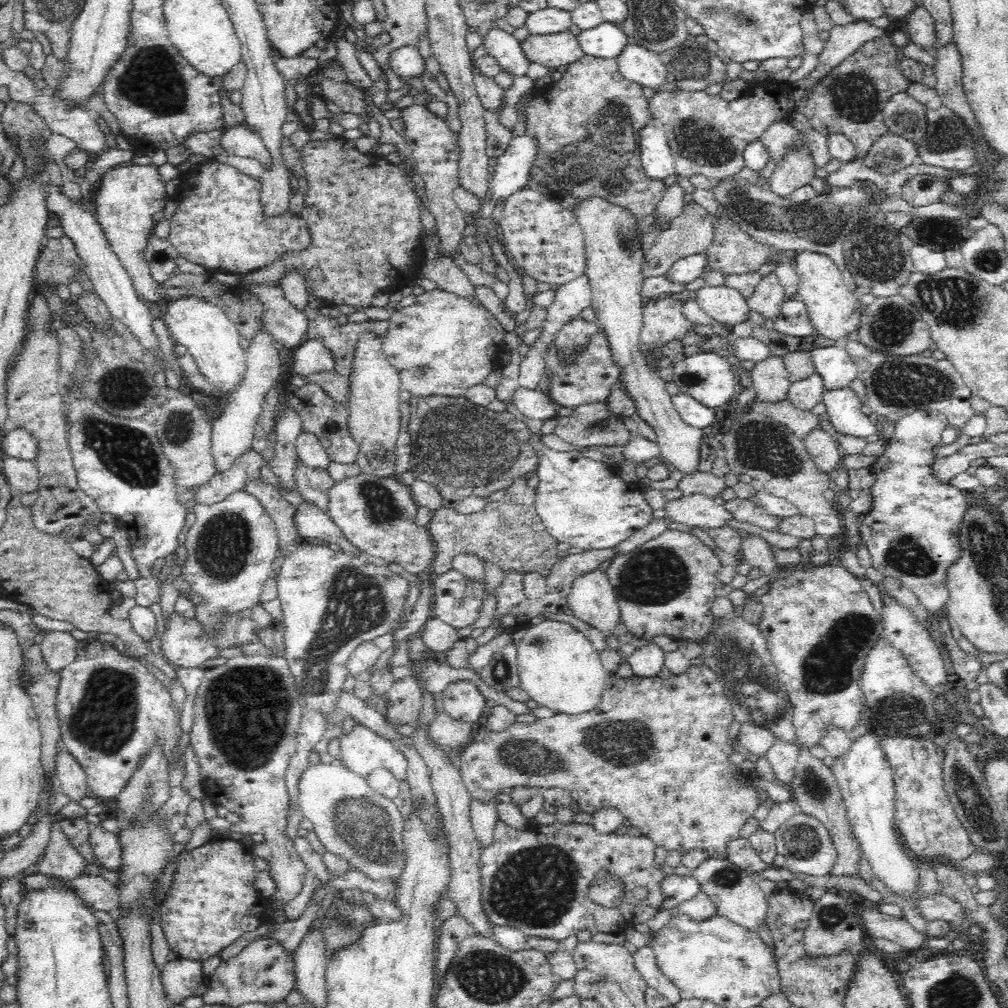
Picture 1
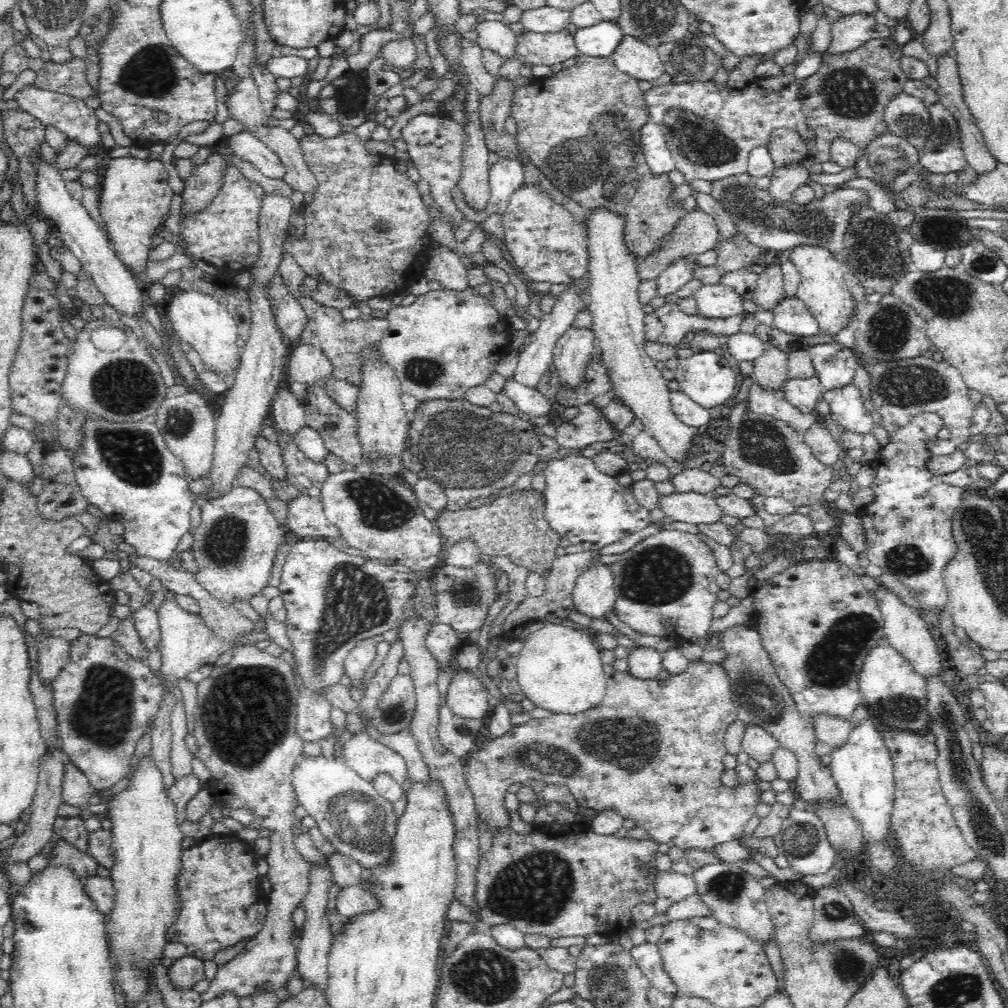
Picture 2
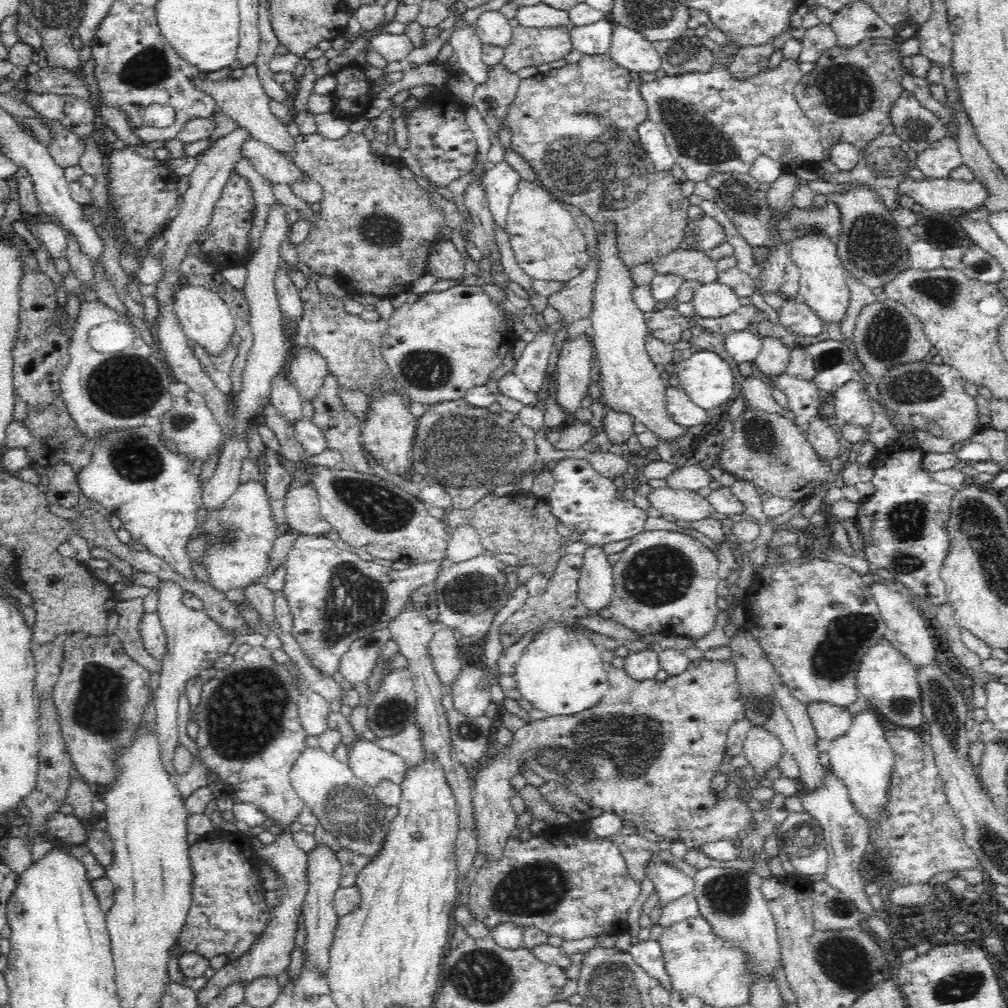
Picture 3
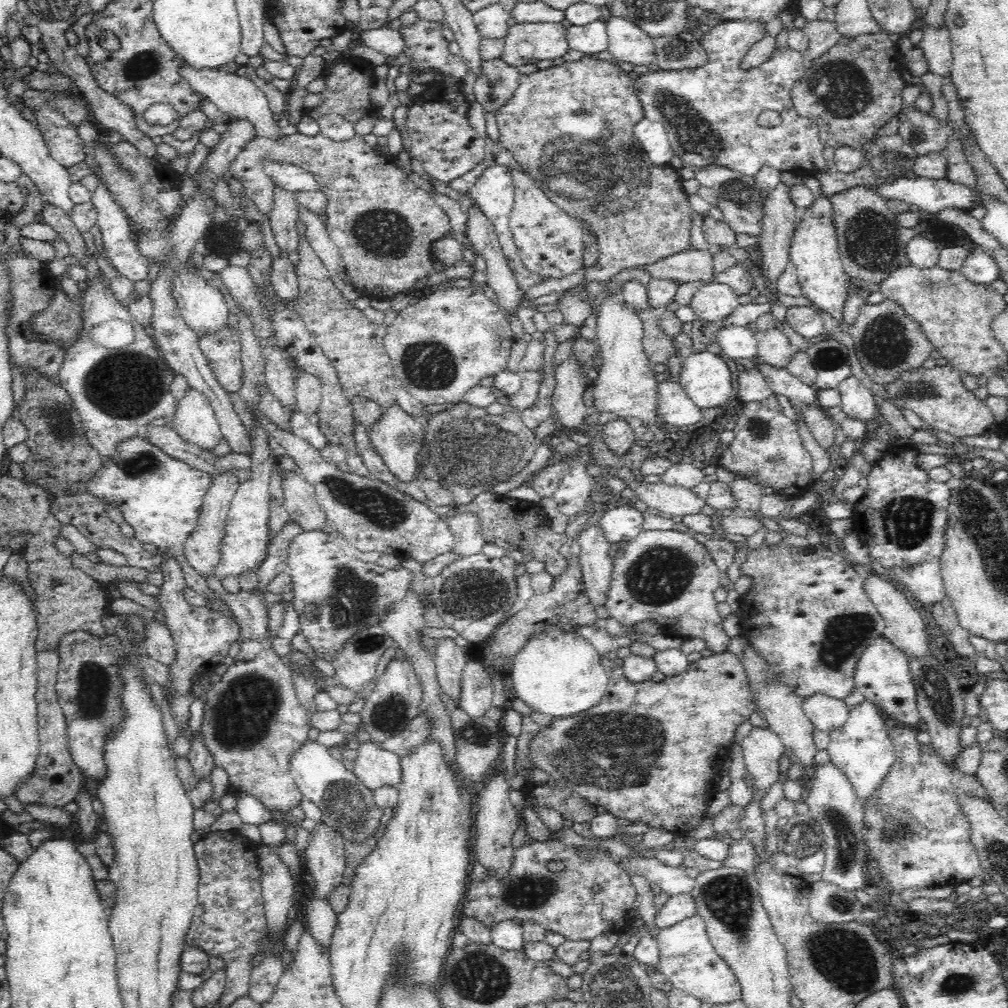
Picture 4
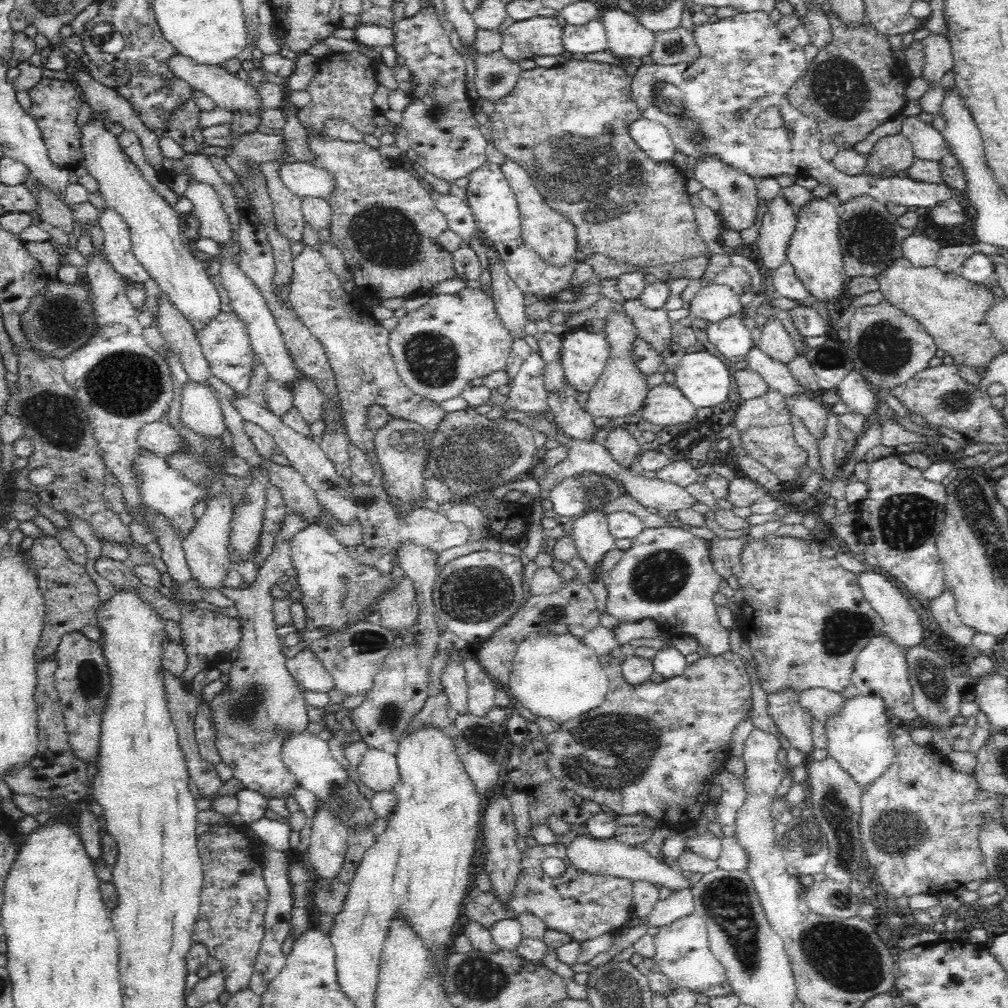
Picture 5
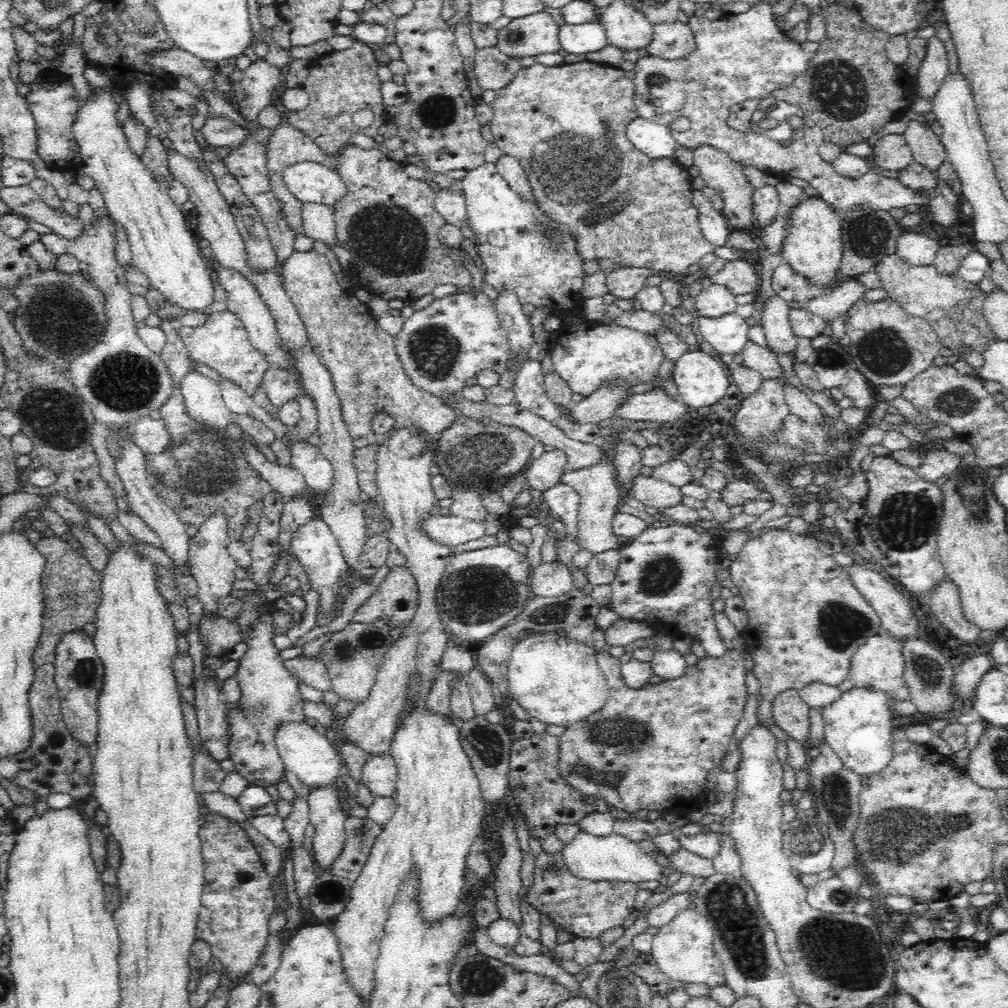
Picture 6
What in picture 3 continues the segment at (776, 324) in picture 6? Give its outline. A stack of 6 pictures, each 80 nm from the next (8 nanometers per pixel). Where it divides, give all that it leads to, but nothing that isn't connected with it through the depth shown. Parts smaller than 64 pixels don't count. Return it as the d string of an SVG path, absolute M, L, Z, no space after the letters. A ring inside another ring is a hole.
M764 338L758 356L753 360L756 368L770 380L778 378L789 365L791 349L776 338Z

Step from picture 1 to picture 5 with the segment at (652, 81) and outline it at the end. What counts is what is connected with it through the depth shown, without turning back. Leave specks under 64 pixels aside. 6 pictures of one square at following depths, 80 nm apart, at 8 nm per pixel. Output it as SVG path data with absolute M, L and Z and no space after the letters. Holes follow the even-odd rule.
M611 6L600 20L606 30L608 49L614 56L640 64L642 58L652 55L655 35L634 16Z

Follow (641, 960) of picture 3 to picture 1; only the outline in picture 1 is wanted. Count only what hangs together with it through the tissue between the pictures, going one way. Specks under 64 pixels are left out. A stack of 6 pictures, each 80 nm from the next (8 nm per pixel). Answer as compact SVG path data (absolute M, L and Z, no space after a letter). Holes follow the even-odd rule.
M650 944L638 948L632 956L636 968L645 979L647 986L654 988L659 994L662 994L668 1000L668 1005L674 1007L683 1000L679 989L660 972Z

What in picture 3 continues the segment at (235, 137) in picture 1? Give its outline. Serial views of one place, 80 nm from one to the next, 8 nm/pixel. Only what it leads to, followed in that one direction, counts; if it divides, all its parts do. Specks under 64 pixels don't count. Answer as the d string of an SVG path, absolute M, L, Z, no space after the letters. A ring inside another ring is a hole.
M248 135L240 145L240 152L268 182L289 186L292 181L304 180L304 172L296 164L251 135Z

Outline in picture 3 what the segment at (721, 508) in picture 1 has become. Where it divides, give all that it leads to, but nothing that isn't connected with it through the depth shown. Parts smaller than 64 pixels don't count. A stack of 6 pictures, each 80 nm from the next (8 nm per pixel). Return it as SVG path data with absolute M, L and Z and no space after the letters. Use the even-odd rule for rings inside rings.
M654 488L649 496L650 505L662 513L662 518L692 523L712 519L715 512L706 497L692 491Z

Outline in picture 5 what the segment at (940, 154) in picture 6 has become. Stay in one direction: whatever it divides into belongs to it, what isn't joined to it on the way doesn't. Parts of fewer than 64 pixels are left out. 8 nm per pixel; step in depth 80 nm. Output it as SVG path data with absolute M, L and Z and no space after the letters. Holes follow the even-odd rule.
M904 115L901 133L911 142L916 159L941 162L950 150L942 131L916 116Z

